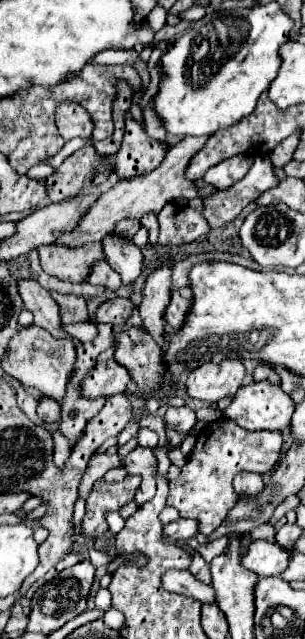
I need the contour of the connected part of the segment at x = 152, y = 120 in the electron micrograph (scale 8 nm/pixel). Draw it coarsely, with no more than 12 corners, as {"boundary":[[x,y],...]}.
{"boundary":[[151,105],[145,107],[143,117],[147,135],[155,141],[167,143],[167,133],[161,119]]}

